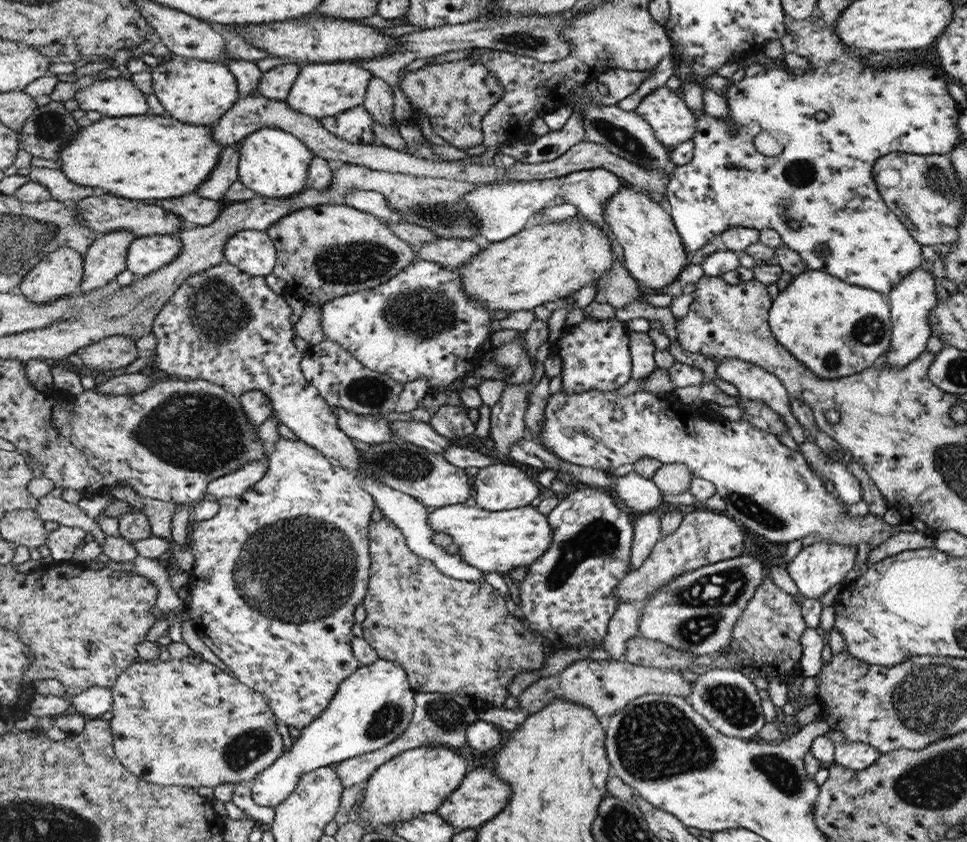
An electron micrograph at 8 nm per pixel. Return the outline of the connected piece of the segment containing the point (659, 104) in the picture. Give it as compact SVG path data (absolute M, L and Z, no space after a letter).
M666 85L652 90L640 101L634 111L638 115L642 115L642 118L652 127L655 137L666 147L686 143L697 132L698 114L686 106L684 99L678 92L670 90Z

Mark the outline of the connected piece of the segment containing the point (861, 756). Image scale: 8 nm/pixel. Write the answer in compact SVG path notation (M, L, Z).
M830 731L827 734L835 746L835 763L851 770L868 769L874 765L881 752L865 742L850 742L840 731Z

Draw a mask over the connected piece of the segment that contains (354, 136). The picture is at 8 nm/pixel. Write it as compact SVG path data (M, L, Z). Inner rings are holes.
M360 105L337 116L322 117L320 122L330 134L350 144L374 145L373 120L374 116Z

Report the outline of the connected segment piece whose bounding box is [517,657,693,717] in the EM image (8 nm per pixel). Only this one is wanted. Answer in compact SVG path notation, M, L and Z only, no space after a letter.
M586 657L581 661L573 662L562 672L541 677L534 684L526 687L522 694L519 694L517 708L534 713L536 710L543 709L554 699L564 699L591 708L596 716L601 717L604 714L612 716L615 712L622 710L631 700L645 694L676 695L686 699L690 696L692 689L692 682L686 680L677 671L638 666L624 659L607 661Z

